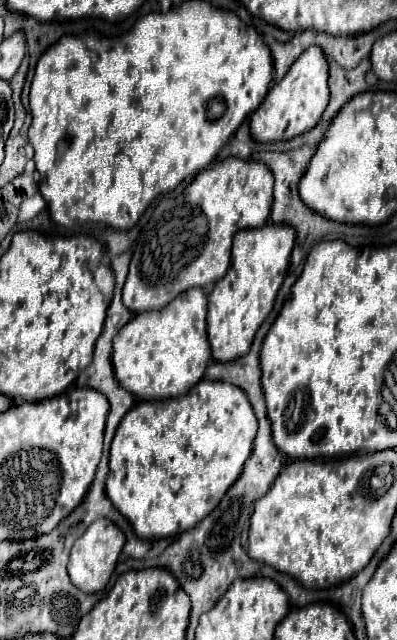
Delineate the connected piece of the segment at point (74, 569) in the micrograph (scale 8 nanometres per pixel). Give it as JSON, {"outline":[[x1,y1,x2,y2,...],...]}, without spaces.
{"outline":[[99,518,95,520,87,530,85,534,73,544,73,550,71,550,71,560,69,560,69,578,71,582,83,590,83,592,99,592,107,586,115,566,117,566,117,560,119,560,119,554,125,546,125,534,119,530,119,526,115,522,111,522,109,518]]}

